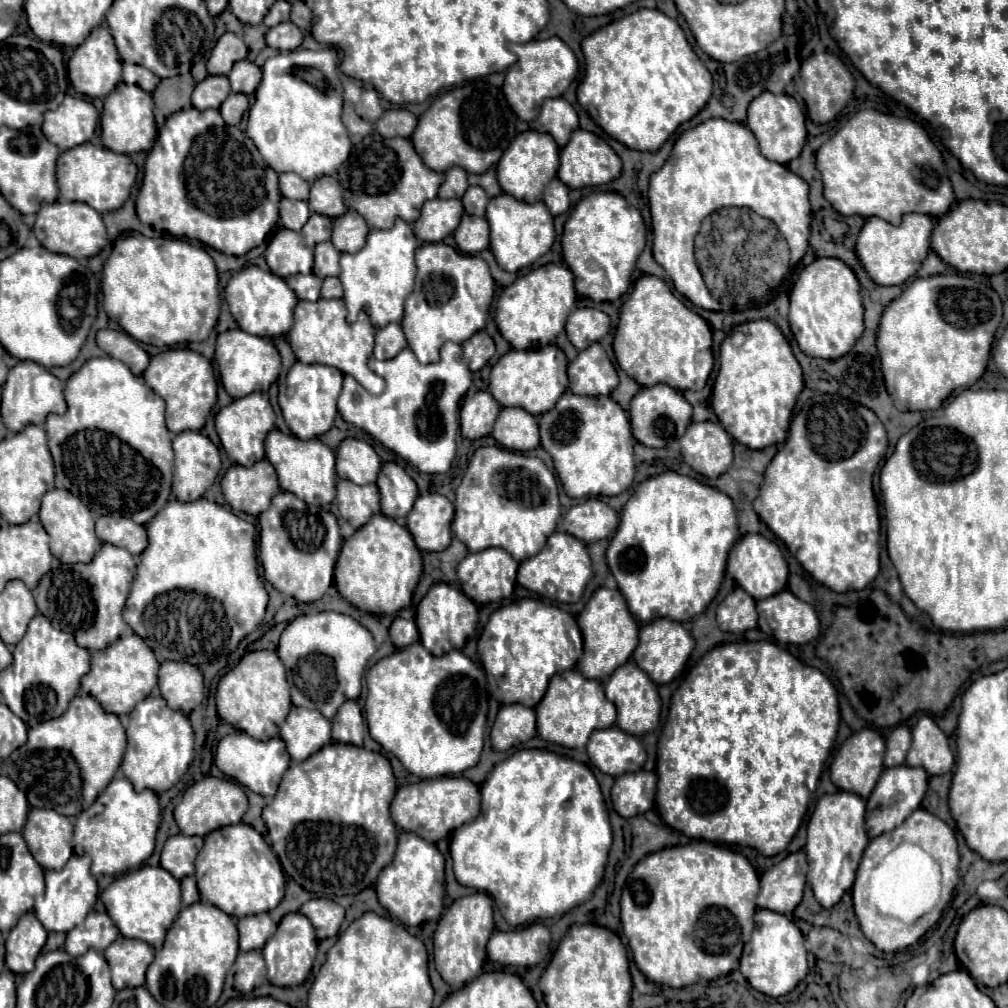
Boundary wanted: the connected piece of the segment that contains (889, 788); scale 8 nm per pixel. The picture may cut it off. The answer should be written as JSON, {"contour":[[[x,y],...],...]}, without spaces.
{"contour":[[[890,767],[884,769],[884,773],[880,775],[872,795],[868,797],[868,805],[866,805],[866,831],[868,837],[878,837],[882,833],[892,831],[894,827],[898,827],[912,811],[916,811],[920,807],[920,801],[926,793],[928,787],[928,773],[922,767]]]}

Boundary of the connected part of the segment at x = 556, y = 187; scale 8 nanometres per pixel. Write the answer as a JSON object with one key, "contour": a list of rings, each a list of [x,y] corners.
{"contour":[[[552,179],[552,183],[544,189],[544,203],[554,217],[560,213],[566,213],[570,209],[568,187],[564,187],[564,183],[560,183],[560,179]]]}

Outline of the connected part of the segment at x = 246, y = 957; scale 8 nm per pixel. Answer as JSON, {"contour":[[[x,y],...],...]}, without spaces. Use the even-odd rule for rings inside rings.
{"contour":[[[246,951],[238,953],[234,963],[234,987],[240,993],[250,993],[256,987],[264,985],[266,979],[266,965],[260,951]]]}

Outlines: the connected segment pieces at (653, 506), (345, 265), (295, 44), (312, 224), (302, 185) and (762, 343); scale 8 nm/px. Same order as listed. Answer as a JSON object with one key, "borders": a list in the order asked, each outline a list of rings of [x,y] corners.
{"borders":[[[[666,471],[642,481],[624,505],[616,535],[606,549],[606,561],[620,593],[628,603],[628,609],[638,621],[648,623],[652,619],[672,619],[684,623],[700,615],[716,597],[724,579],[728,551],[738,537],[738,519],[734,503],[728,495],[714,487],[702,485],[692,477]]],[[[396,219],[392,229],[378,231],[372,229],[368,233],[366,245],[358,253],[342,253],[340,259],[340,281],[344,287],[344,303],[348,309],[348,321],[354,323],[358,313],[364,309],[374,327],[386,327],[388,323],[400,323],[404,315],[404,299],[412,293],[416,279],[414,253],[418,247],[418,239],[408,223]]],[[[290,21],[280,23],[276,27],[270,27],[266,31],[266,45],[272,49],[294,51],[300,47],[300,43],[302,43],[302,31]]],[[[312,213],[308,223],[302,227],[300,233],[304,235],[304,241],[308,243],[308,247],[312,249],[316,243],[328,241],[330,231],[332,231],[332,219],[324,217],[324,215],[318,215],[318,213]]],[[[280,173],[278,175],[280,179],[280,193],[282,197],[288,197],[288,199],[308,199],[308,191],[310,191],[310,185],[296,173]]],[[[766,319],[738,325],[720,347],[720,371],[712,391],[712,409],[722,427],[750,449],[784,443],[790,415],[804,387],[802,369],[782,331]]]]}

